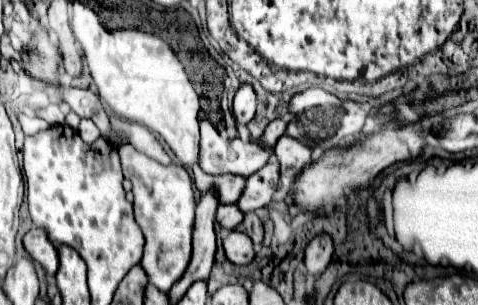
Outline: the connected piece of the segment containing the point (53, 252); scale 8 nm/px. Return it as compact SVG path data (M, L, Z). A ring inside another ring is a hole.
M31 228L25 238L25 250L29 252L29 256L37 262L41 262L41 266L47 270L49 276L55 276L59 270L59 252L55 248L55 244L49 240L49 234L45 228Z

